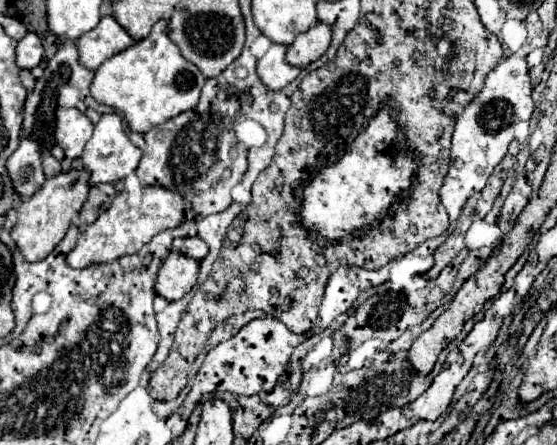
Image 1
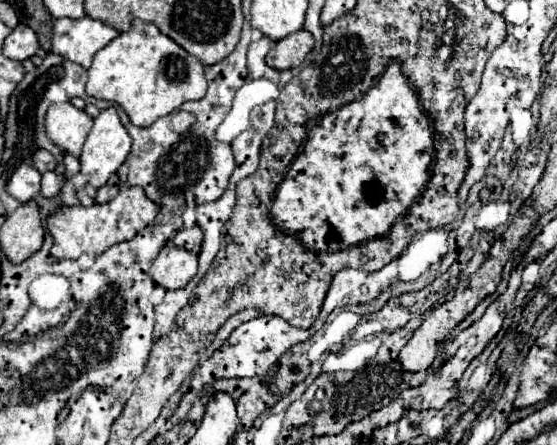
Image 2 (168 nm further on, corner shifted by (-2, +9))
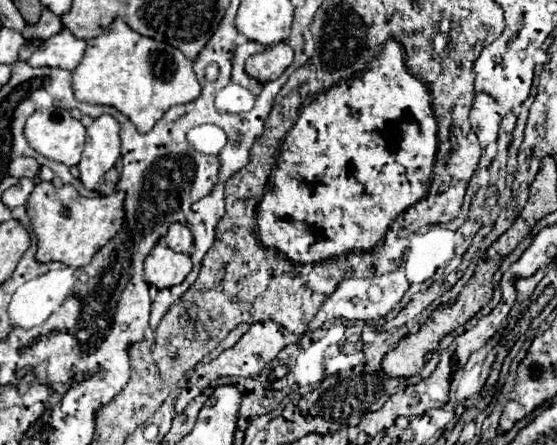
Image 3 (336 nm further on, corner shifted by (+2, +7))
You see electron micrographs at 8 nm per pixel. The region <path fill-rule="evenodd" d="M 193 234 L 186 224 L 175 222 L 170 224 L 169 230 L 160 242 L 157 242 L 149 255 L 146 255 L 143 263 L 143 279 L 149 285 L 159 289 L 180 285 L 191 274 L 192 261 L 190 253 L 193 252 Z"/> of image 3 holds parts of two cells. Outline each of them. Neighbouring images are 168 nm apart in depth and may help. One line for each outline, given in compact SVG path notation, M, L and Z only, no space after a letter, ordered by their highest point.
M181 222L170 224L169 230L166 231L163 240L167 244L167 247L173 249L173 251L187 254L193 252L194 238L189 227L186 227L186 224L182 224Z
M162 239L144 259L143 279L159 289L173 287L191 274L192 267L190 254L173 251Z

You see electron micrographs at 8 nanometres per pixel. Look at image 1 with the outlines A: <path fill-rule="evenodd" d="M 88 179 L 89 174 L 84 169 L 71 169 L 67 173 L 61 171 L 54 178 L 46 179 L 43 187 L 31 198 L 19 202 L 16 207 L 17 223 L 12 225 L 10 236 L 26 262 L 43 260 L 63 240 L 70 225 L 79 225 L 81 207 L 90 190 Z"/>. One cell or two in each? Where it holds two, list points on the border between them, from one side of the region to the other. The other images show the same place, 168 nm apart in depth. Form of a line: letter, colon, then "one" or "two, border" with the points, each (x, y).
A: one

